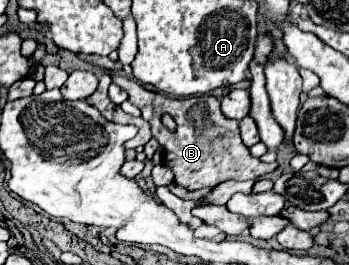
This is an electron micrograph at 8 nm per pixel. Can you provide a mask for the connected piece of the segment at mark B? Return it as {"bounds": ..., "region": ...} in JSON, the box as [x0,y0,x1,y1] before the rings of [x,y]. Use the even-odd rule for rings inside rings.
{"bounds":[111,74,277,190],"region":[[[111,74],[111,80],[129,94],[129,102],[141,108],[141,116],[151,122],[153,138],[165,148],[163,164],[167,164],[175,174],[175,184],[187,190],[201,190],[205,186],[217,186],[225,180],[257,180],[277,168],[277,162],[263,164],[259,158],[249,154],[249,148],[239,136],[239,122],[229,120],[221,114],[219,100],[215,96],[191,96],[191,98],[167,98],[159,92],[143,88],[139,82]],[[169,114],[177,128],[171,132],[163,126],[161,116]]]}

